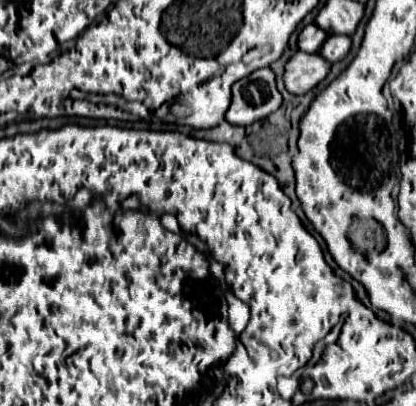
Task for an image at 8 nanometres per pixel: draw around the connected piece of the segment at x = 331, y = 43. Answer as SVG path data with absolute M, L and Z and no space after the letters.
M327 35L323 47L319 49L319 55L323 55L323 59L327 59L329 63L335 63L347 55L349 47L351 39L347 35Z

